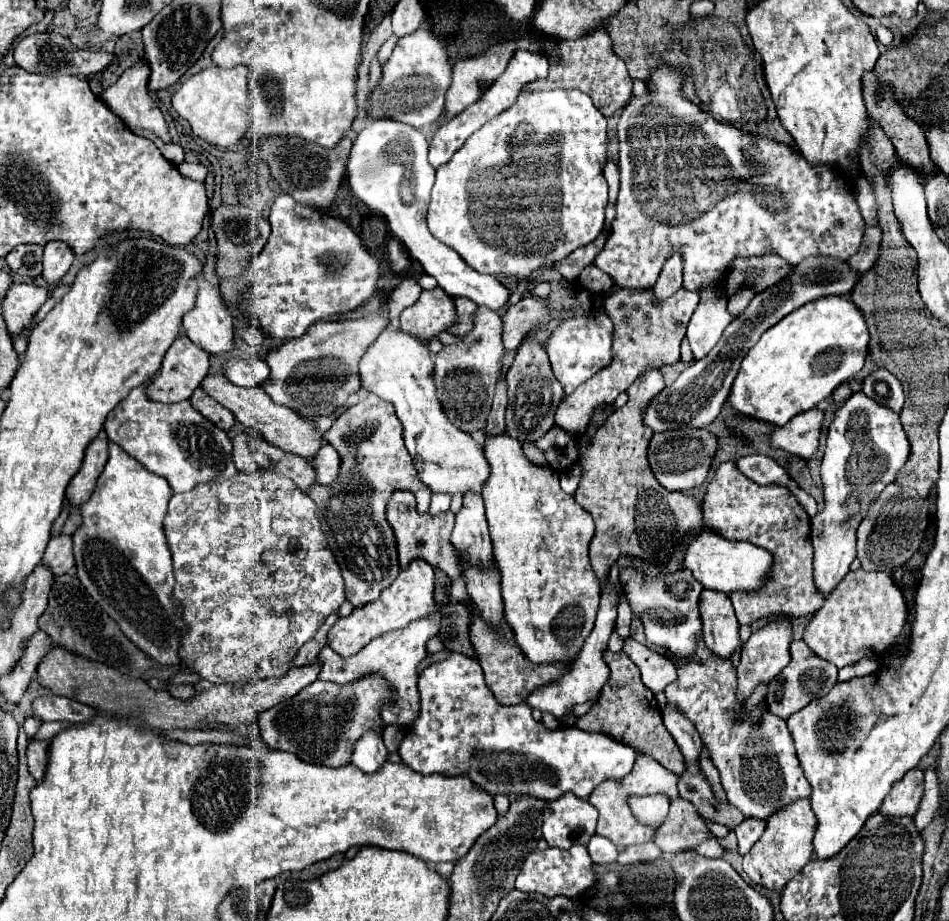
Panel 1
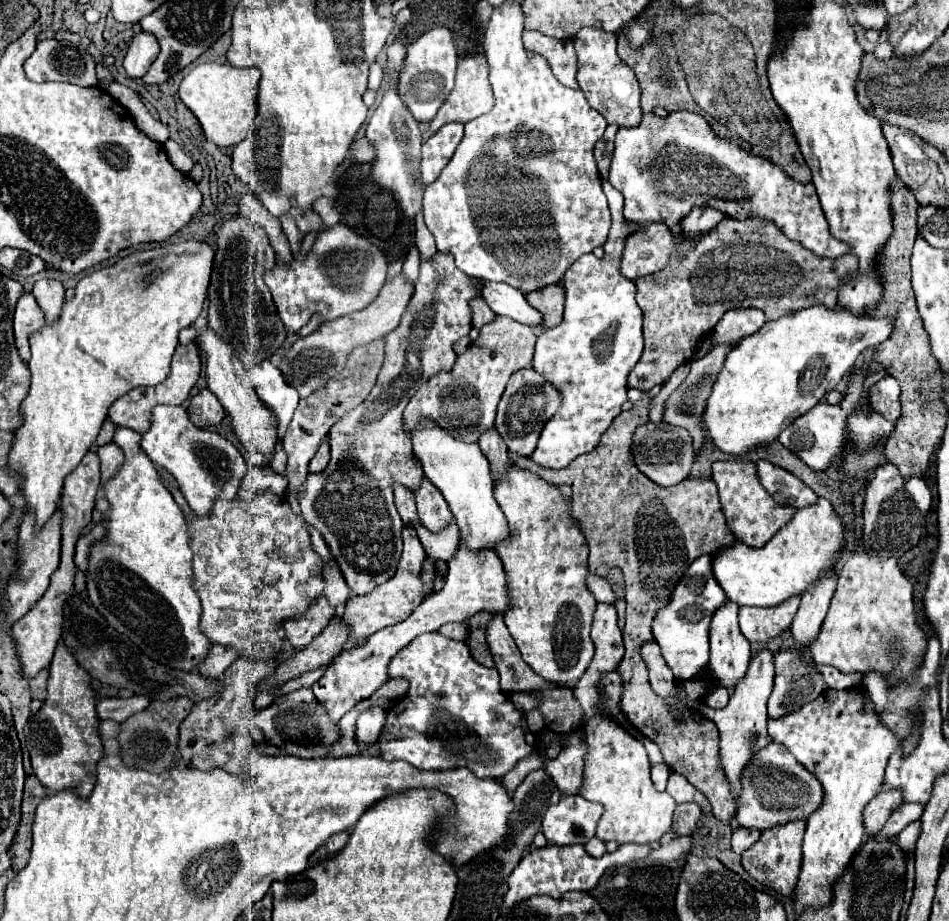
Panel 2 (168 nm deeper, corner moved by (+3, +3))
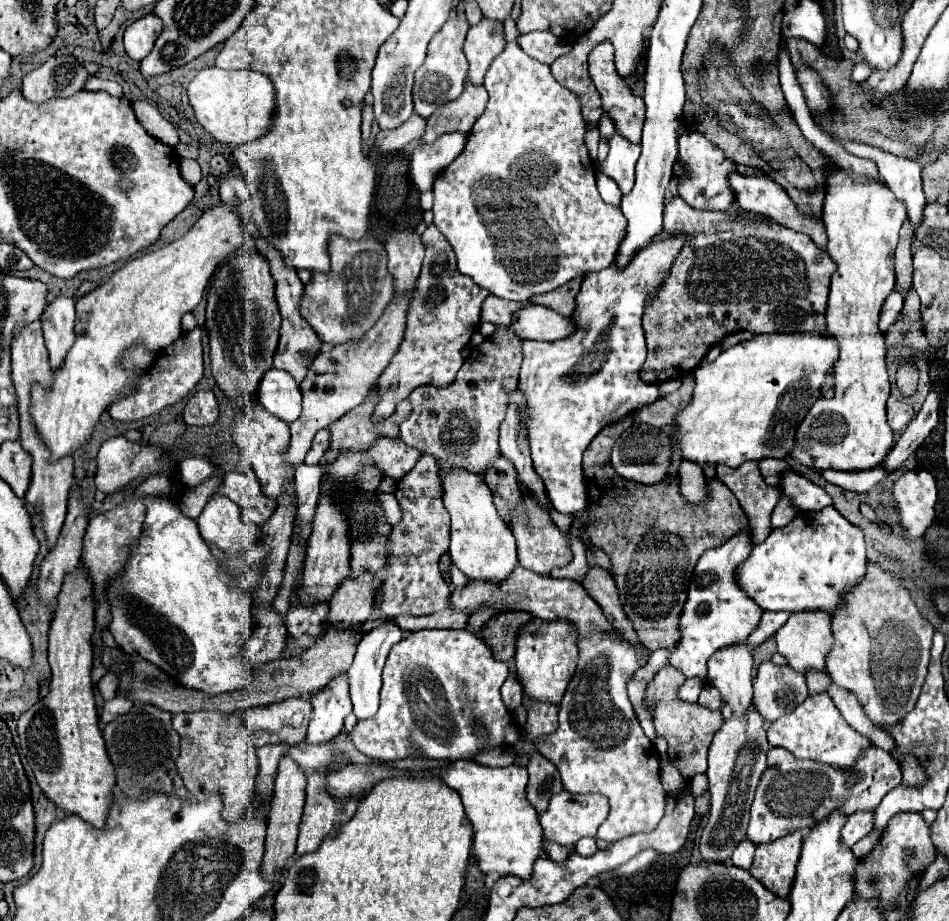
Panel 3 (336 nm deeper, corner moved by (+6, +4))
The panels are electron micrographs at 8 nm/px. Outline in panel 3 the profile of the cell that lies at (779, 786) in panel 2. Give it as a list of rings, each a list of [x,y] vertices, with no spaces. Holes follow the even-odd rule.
[[[875,746],[861,756],[857,770],[863,774],[863,778],[857,786],[847,788],[845,776],[837,768],[813,760],[797,760],[785,748],[771,748],[767,752],[767,770],[759,780],[751,804],[747,838],[755,844],[777,840],[789,832],[813,826],[835,808],[841,808],[847,814],[857,810],[875,810],[881,798],[901,782],[901,768],[895,764],[891,754]]]

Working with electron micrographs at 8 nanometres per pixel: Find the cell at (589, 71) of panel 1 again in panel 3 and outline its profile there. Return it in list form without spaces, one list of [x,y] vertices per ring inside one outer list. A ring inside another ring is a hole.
[[[601,42],[589,52],[589,74],[591,74],[591,80],[593,80],[599,96],[601,96],[603,110],[613,120],[617,134],[621,134],[637,144],[641,140],[641,128],[643,128],[643,120],[645,120],[645,102],[641,96],[633,94],[627,80],[617,74],[615,64],[613,64],[613,46],[609,46],[607,42]]]

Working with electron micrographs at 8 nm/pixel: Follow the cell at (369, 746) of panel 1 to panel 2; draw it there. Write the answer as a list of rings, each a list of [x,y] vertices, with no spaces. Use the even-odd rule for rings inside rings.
[[[370,707],[362,711],[356,719],[356,739],[360,749],[364,751],[368,745],[376,743],[376,737],[380,737],[380,729],[384,727],[386,711],[382,707]]]

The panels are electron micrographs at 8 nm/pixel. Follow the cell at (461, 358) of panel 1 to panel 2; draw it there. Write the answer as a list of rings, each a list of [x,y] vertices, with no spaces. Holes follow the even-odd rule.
[[[496,317],[496,321],[484,325],[480,329],[480,337],[462,355],[458,355],[452,371],[438,373],[414,393],[402,415],[404,429],[410,433],[420,423],[418,419],[424,417],[432,419],[460,441],[478,443],[480,435],[494,427],[496,407],[508,379],[532,363],[534,341],[534,329],[528,329],[528,325],[520,325],[508,317]]]

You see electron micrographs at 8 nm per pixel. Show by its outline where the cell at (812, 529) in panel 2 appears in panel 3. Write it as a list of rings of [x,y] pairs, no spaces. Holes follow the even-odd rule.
[[[833,506],[821,508],[817,512],[801,512],[797,514],[785,528],[775,528],[769,538],[755,546],[745,562],[737,566],[735,580],[739,588],[761,606],[761,610],[827,610],[833,612],[837,608],[839,596],[853,586],[865,574],[865,540],[863,532],[845,520]]]

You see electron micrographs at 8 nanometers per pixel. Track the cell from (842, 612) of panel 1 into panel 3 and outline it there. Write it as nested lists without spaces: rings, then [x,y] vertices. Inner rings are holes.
[[[867,560],[867,564],[869,568],[865,572],[865,580],[861,580],[857,588],[849,588],[845,594],[845,608],[841,608],[841,612],[837,612],[837,616],[831,620],[833,648],[827,656],[827,672],[837,686],[857,694],[871,722],[893,724],[911,712],[919,698],[927,676],[933,626],[921,616],[909,590],[903,586],[897,574],[881,568],[873,560]]]

